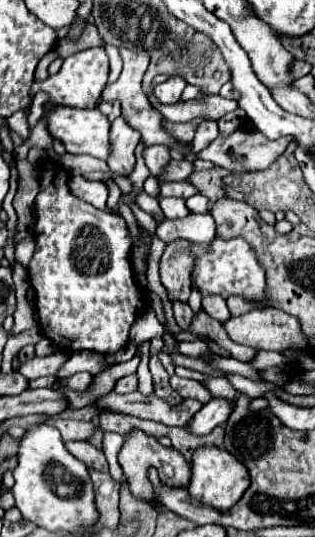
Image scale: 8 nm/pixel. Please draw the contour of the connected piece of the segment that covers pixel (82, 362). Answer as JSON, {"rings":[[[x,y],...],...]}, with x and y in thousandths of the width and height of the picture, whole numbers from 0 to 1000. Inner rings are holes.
{"rings":[[[248,654],[235,657],[178,695],[184,706],[210,706],[235,695],[254,695],[254,691],[279,691],[292,698],[311,698],[324,695],[337,683],[330,683],[330,665],[317,657],[279,657],[279,654]]]}

